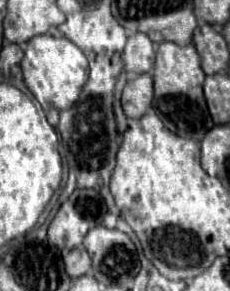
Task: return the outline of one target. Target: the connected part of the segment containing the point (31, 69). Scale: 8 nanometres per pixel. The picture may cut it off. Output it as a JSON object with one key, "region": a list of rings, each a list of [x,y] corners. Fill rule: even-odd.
{"region":[[[37,35],[31,41],[27,41],[21,69],[29,91],[33,93],[33,87],[41,87],[43,99],[53,103],[55,109],[69,109],[77,101],[89,77],[87,57],[83,55],[83,51],[67,37],[53,37],[53,35]]]}

